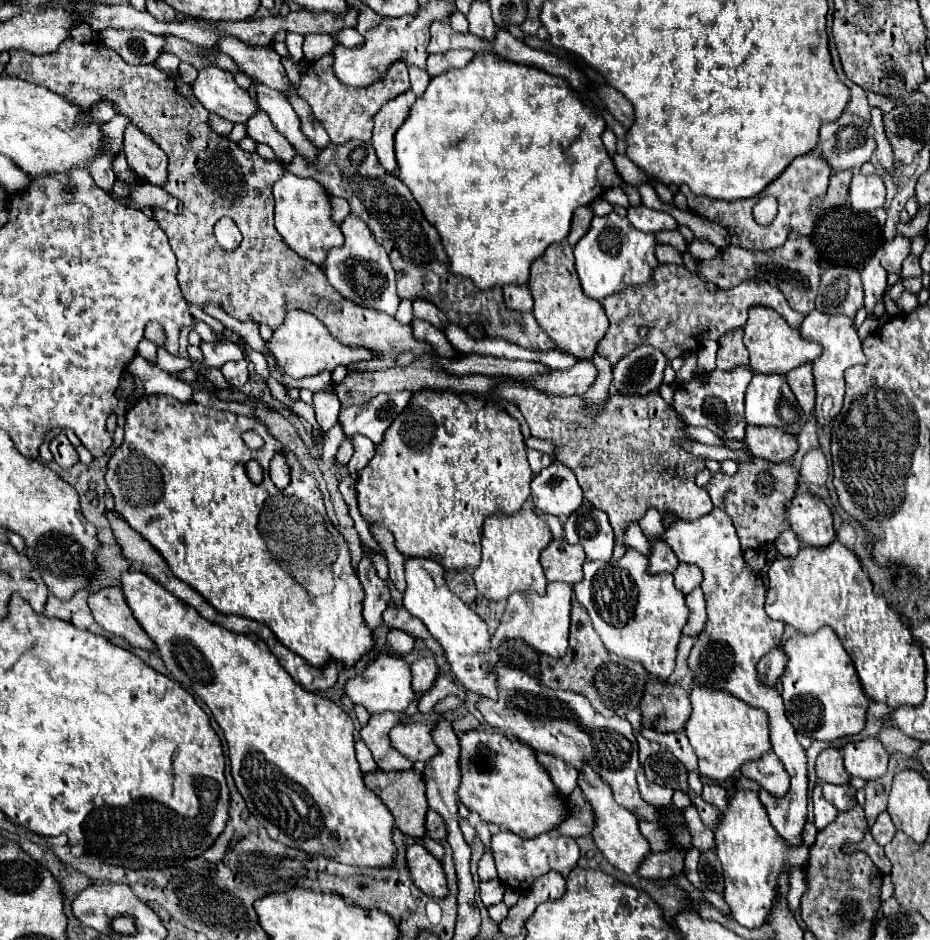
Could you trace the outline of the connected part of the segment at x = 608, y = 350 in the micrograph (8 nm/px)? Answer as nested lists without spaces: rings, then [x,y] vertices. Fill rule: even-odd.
[[[674,263],[656,267],[652,283],[644,283],[644,287],[628,287],[628,291],[620,291],[620,295],[610,295],[608,299],[604,299],[602,305],[610,319],[610,329],[598,343],[596,353],[606,357],[612,365],[622,355],[636,349],[638,341],[660,349],[668,361],[694,351],[700,343],[700,337],[720,341],[720,337],[744,327],[746,313],[752,305],[766,305],[776,309],[792,327],[800,327],[804,319],[804,315],[796,313],[788,305],[782,291],[778,287],[772,287],[770,283],[746,279],[732,289],[716,289],[716,293],[710,293],[704,279]],[[644,325],[652,327],[652,331],[648,331],[646,337],[638,339],[638,329]]]

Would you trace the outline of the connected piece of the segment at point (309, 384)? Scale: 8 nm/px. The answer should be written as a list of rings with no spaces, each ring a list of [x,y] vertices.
[[[278,363],[277,370],[282,374],[284,386],[287,390],[293,388],[305,388],[310,390],[312,393],[316,393],[332,383],[330,371],[323,371],[315,376],[306,377],[301,380],[294,380],[284,374]]]

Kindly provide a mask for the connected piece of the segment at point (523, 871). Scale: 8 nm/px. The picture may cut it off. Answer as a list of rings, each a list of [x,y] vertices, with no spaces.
[[[498,831],[492,837],[492,853],[496,859],[500,881],[520,893],[528,891],[528,887],[532,887],[532,883],[540,875],[546,875],[548,871],[558,871],[560,875],[566,877],[580,859],[580,849],[572,837],[552,835],[552,833],[544,833],[534,839],[522,839],[510,831]]]

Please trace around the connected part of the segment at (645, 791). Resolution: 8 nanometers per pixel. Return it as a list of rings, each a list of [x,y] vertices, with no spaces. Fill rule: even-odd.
[[[640,767],[638,771],[638,787],[640,787],[640,795],[644,797],[646,803],[654,805],[654,807],[668,807],[672,803],[672,795],[674,795],[674,789],[668,789],[668,787],[660,787],[656,783],[648,783],[648,779],[644,777],[644,771]]]

